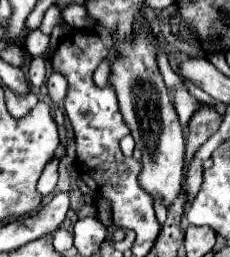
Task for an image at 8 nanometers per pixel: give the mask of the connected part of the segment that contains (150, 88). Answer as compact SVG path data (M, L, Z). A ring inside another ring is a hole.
M140 33L134 43L128 39L122 45L118 57L112 59L110 85L116 89L124 121L130 127L136 147L142 151L142 171L138 175L140 187L150 193L152 199L162 199L162 203L168 207L182 191L184 137L176 109L158 71L154 47L144 37L144 33Z

